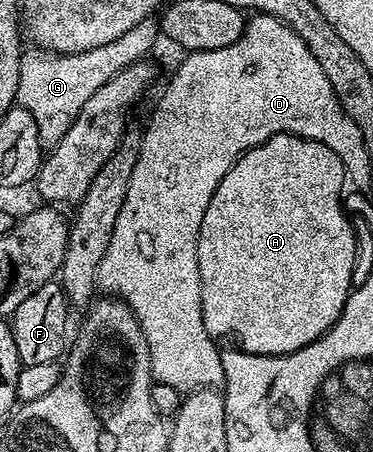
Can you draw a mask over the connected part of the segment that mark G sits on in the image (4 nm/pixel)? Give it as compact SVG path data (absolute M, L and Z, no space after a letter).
M153 17L140 20L136 28L128 28L124 36L116 36L108 44L100 44L100 48L92 48L88 52L75 54L55 54L52 50L41 48L27 49L20 64L20 84L18 85L17 105L32 112L32 120L36 120L38 135L43 147L53 148L60 140L64 140L64 132L72 128L76 116L80 116L80 108L90 99L116 72L128 68L133 62L141 62L146 53L160 39L160 26Z

